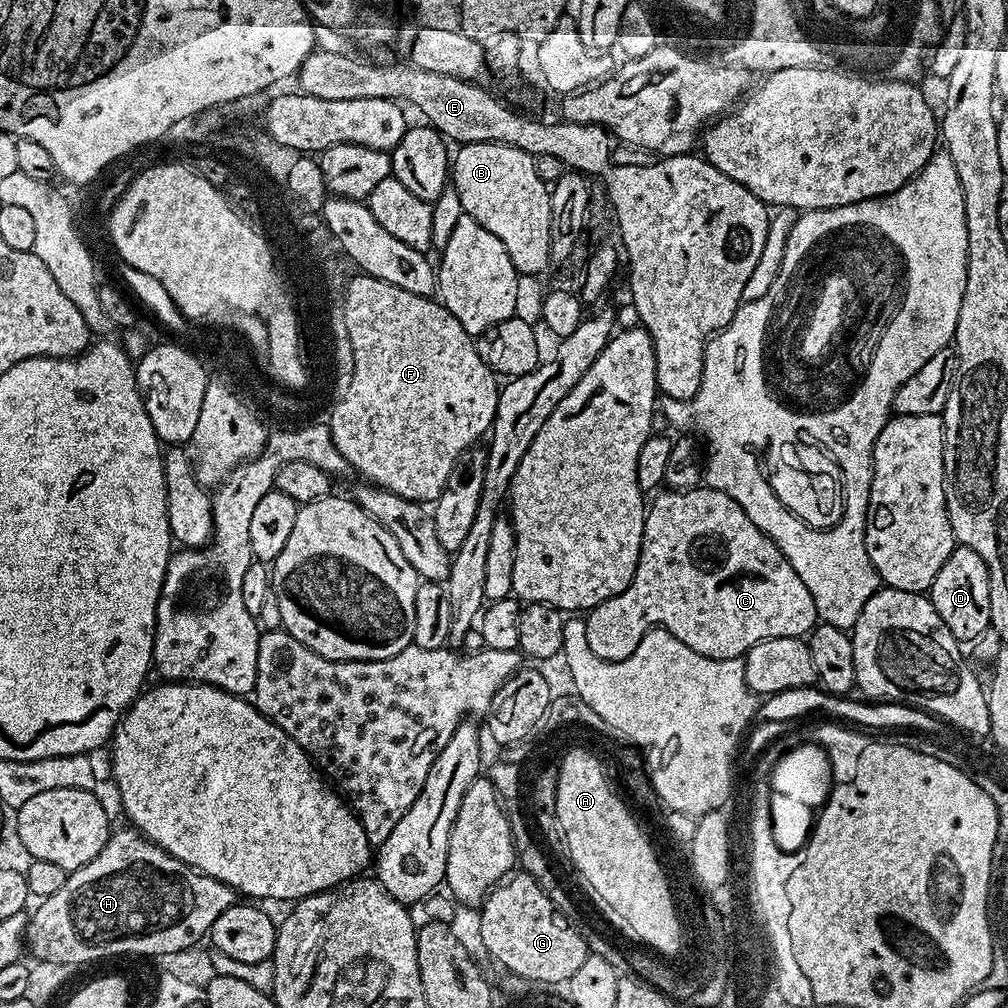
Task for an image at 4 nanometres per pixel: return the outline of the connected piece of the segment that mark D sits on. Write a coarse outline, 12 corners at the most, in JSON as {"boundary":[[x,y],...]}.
{"boundary":[[953,548],[930,599],[958,641],[992,627],[988,567]]}

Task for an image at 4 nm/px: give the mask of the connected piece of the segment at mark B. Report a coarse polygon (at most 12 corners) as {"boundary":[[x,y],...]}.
{"boundary":[[505,144],[450,160],[463,215],[539,277],[552,260],[549,185]]}

